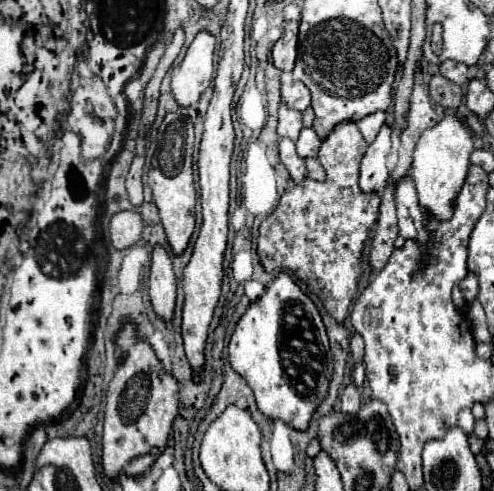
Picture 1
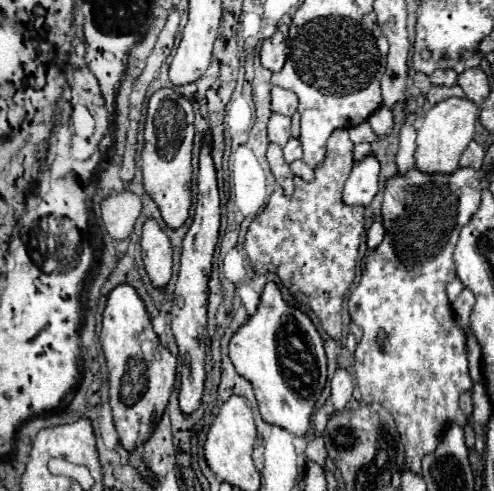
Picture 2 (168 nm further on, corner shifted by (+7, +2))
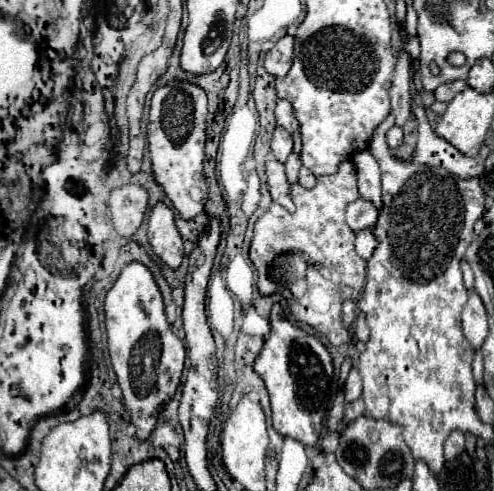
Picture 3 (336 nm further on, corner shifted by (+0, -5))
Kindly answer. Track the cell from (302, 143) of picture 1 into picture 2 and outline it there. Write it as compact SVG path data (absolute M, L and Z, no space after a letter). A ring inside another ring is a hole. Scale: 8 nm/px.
M292 137L292 139L284 145L284 157L286 157L288 163L292 163L292 161L296 161L296 159L302 159L302 143L300 143L300 139Z

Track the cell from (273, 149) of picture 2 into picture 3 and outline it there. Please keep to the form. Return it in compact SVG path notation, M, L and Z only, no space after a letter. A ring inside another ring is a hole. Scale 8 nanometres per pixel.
M269 160L265 164L265 174L267 174L267 188L271 192L271 200L281 204L287 212L295 210L295 204L289 196L289 184L285 178L285 168L277 160Z

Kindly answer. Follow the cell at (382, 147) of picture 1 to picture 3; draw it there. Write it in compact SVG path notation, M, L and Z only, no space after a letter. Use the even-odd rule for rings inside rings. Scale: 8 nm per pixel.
M355 200L347 206L347 224L353 232L361 232L377 224L377 208L367 200Z

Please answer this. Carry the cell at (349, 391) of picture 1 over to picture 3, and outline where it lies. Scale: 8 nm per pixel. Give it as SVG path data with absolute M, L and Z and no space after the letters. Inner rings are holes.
M351 368L345 382L345 400L353 402L357 398L361 398L361 374L357 368Z

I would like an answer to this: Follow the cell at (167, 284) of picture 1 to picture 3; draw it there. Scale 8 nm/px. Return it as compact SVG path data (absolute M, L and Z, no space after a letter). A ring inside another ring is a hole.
M157 202L151 210L147 222L147 236L149 236L149 244L153 246L153 252L171 270L175 270L183 260L183 240L175 224L175 212L163 202Z

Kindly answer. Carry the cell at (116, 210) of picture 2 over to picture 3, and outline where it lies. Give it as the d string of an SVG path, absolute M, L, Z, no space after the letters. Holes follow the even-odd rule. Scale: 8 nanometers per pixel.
M125 184L115 188L111 192L109 206L115 230L121 236L131 238L143 222L147 210L147 190L139 184Z

